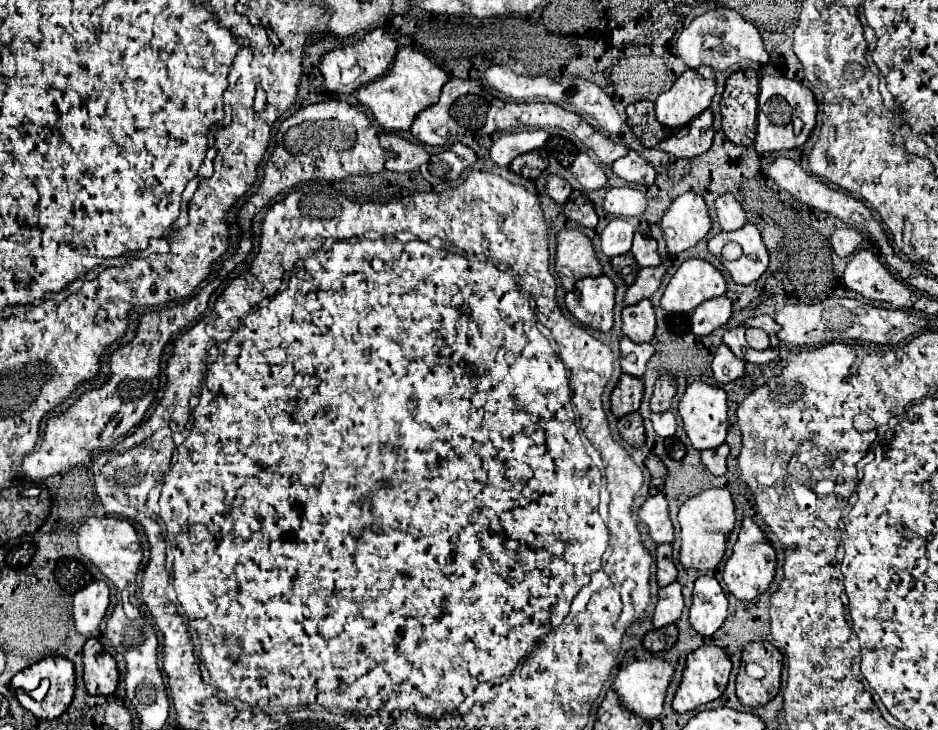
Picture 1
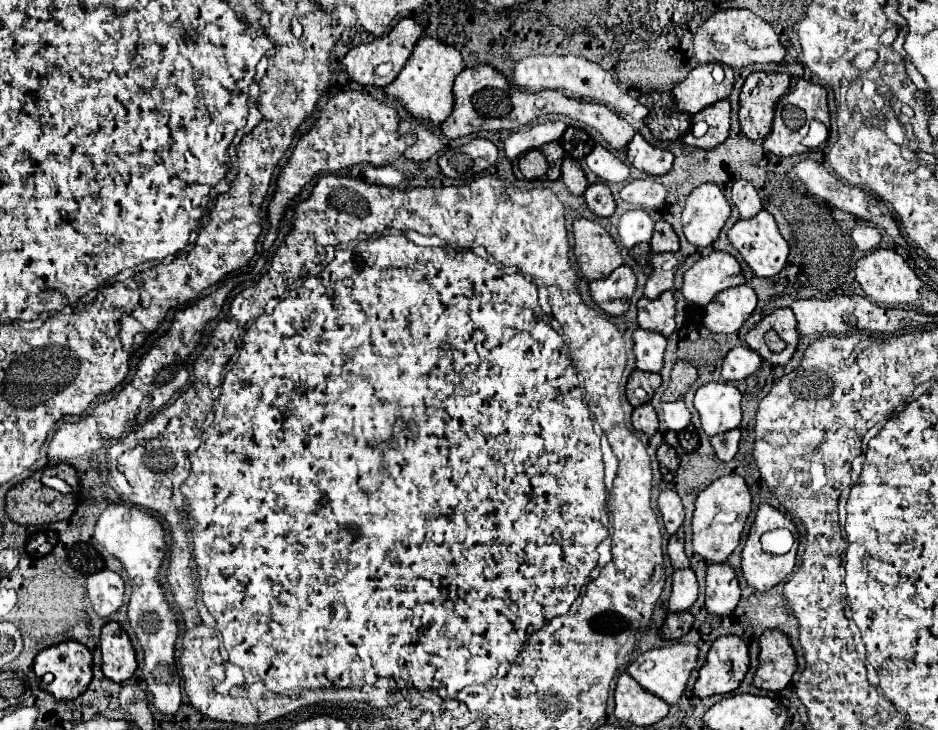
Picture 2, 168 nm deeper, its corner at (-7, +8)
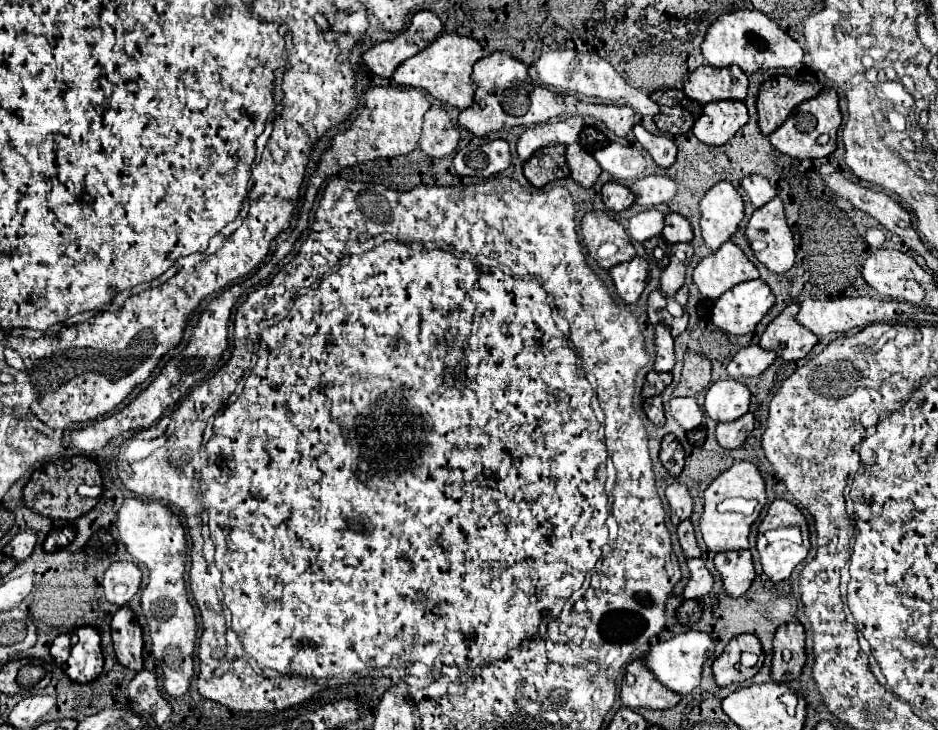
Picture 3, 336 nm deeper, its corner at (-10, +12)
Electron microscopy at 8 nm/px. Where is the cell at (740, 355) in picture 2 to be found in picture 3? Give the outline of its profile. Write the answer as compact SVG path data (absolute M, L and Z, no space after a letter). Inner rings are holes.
M745 346L741 348L727 366L731 378L745 378L745 376L759 376L763 370L771 366L775 360L775 352L761 350L759 346Z

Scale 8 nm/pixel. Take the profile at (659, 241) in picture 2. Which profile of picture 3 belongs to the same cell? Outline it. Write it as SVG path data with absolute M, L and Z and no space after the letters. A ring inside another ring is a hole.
M667 214L667 216L665 216L665 228L663 228L661 236L663 236L663 240L665 240L667 244L691 242L693 230L691 230L687 218L683 218L681 214Z

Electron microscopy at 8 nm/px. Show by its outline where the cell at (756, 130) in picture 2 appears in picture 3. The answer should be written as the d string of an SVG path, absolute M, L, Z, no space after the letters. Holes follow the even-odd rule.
M773 76L765 80L757 96L757 120L763 136L769 136L779 128L799 102L815 96L819 90L821 84L809 84L789 76Z

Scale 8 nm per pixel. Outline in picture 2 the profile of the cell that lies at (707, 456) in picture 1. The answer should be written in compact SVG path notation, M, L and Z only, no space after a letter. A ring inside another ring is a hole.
M734 428L724 434L716 434L712 438L712 446L716 450L716 456L724 462L734 458L734 454L738 452L738 442L740 442L740 428Z

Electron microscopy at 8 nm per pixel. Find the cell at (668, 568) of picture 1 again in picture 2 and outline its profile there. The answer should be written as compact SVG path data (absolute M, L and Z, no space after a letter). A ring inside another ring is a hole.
M680 528L674 536L670 536L668 556L670 556L674 568L688 568L690 566L690 560L684 552L684 528Z

